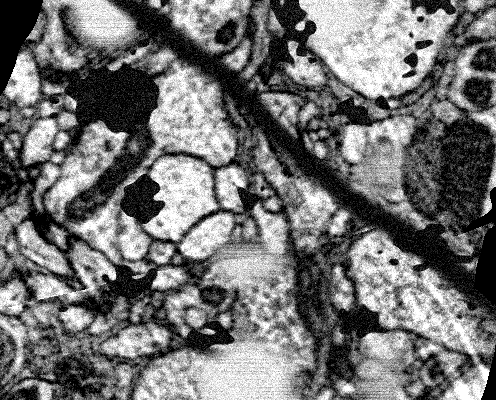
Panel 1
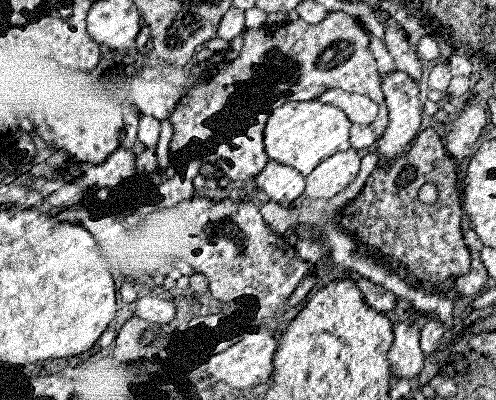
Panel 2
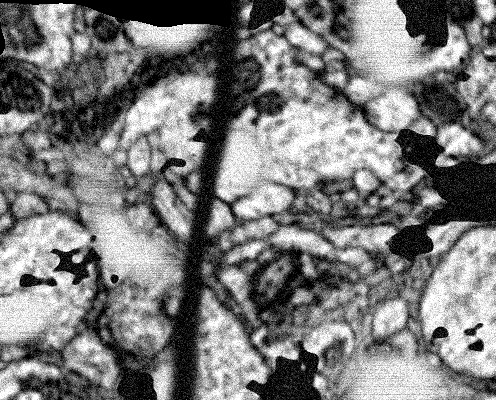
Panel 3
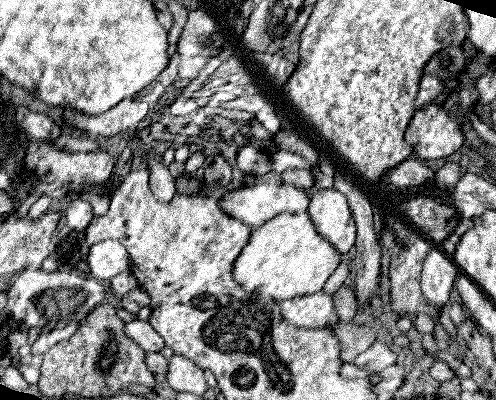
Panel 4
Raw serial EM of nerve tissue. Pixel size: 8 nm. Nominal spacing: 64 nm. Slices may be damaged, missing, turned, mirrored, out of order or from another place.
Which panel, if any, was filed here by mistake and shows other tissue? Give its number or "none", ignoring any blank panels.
none

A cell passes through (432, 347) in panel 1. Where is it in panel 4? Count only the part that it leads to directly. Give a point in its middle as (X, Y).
(430, 87)

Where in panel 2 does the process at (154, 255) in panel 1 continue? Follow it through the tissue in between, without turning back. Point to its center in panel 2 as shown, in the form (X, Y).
(360, 138)

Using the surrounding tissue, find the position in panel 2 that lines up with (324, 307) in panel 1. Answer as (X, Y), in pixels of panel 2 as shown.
(382, 283)

